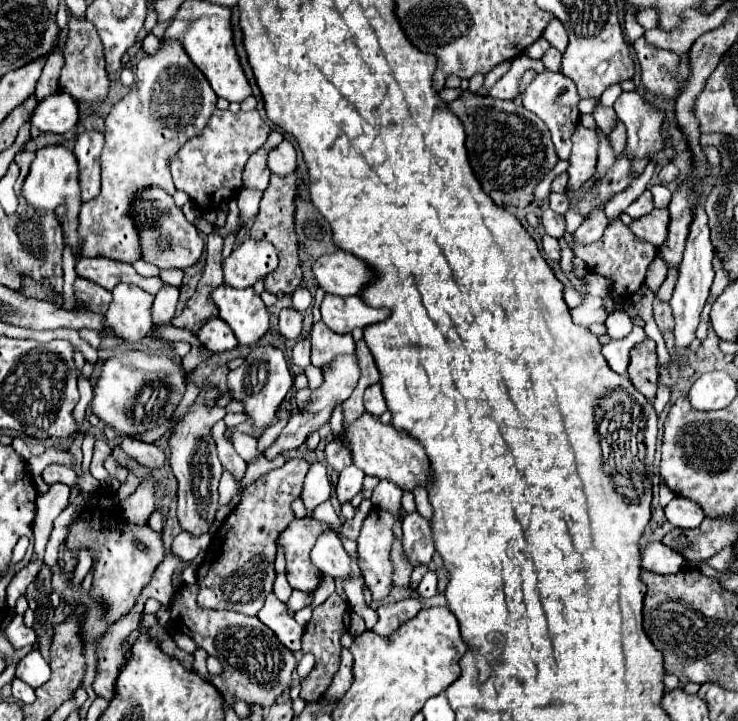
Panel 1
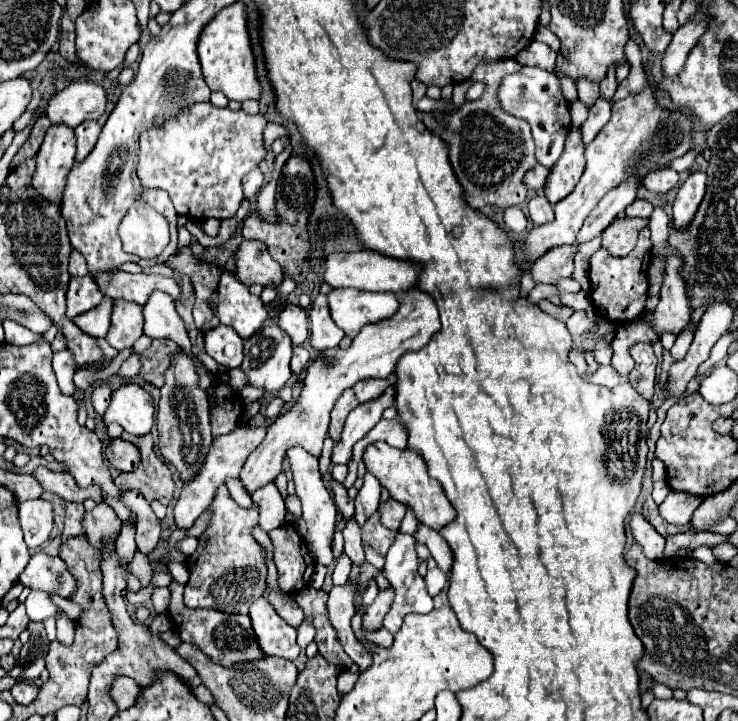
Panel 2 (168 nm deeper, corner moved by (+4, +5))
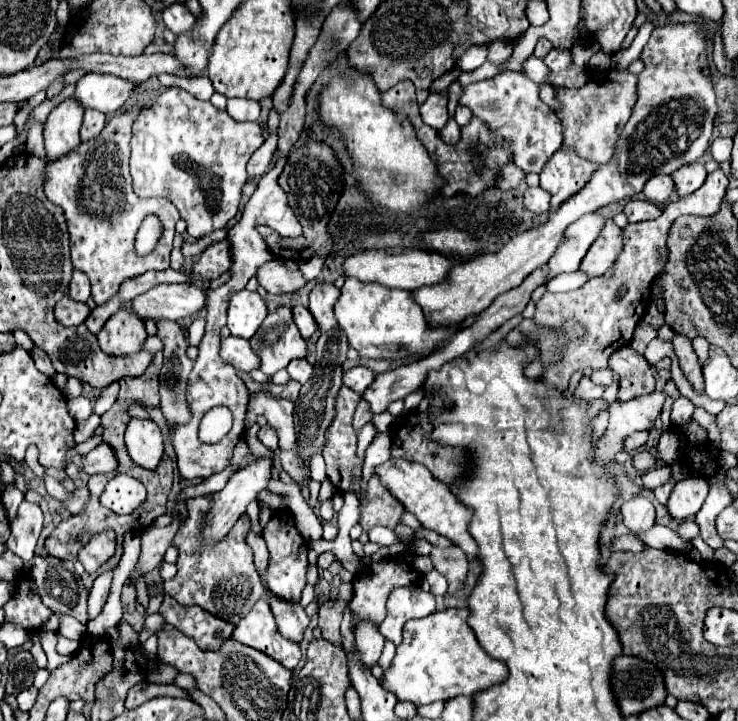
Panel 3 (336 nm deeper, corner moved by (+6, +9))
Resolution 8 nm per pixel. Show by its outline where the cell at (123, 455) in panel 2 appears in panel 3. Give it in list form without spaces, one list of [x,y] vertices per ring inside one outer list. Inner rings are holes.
[[[101,442],[97,448],[93,448],[89,454],[83,456],[81,468],[85,474],[107,474],[107,472],[115,474],[117,460],[115,454],[111,452],[111,446]]]

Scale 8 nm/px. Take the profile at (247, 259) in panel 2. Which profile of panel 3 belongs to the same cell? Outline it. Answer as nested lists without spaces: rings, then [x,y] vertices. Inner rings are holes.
[[[271,260],[263,264],[257,272],[259,284],[269,292],[269,294],[287,294],[287,292],[297,292],[301,290],[307,280],[299,270],[287,270],[283,262]]]

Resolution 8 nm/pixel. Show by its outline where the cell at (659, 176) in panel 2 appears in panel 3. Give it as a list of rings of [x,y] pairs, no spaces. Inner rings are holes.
[[[653,176],[647,184],[645,184],[645,190],[643,194],[647,196],[647,200],[651,200],[653,204],[659,204],[659,202],[667,202],[671,192],[673,192],[675,184],[669,176]]]

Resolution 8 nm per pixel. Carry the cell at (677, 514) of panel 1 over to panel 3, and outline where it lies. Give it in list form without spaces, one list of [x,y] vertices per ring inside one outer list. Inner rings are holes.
[[[687,478],[677,482],[667,502],[669,514],[677,520],[693,518],[701,510],[707,498],[707,492],[709,492],[709,486],[703,478]]]

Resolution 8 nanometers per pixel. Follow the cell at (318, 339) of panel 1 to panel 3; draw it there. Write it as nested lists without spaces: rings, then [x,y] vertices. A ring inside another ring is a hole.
[[[319,282],[311,292],[309,292],[309,310],[319,322],[319,330],[327,332],[337,326],[337,318],[333,314],[333,306],[339,298],[339,288],[327,282]]]

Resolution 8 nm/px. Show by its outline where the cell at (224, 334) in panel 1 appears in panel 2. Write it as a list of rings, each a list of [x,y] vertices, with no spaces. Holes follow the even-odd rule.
[[[219,324],[203,334],[205,352],[223,366],[237,368],[243,360],[243,340],[233,332],[233,328]]]

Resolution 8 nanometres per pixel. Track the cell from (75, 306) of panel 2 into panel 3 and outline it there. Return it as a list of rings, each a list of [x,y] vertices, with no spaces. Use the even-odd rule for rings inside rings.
[[[63,296],[63,298],[55,304],[53,314],[55,314],[55,320],[57,320],[61,326],[75,328],[75,326],[79,326],[79,324],[85,322],[85,318],[89,316],[89,308],[87,308],[87,304],[81,304],[81,302],[71,300],[69,296]]]

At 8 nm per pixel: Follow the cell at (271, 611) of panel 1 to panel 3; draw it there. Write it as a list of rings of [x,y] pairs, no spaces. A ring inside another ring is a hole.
[[[263,598],[237,624],[233,638],[243,642],[245,646],[251,646],[251,648],[271,656],[287,670],[293,670],[297,666],[297,662],[301,660],[299,646],[291,640],[285,640],[279,634],[271,608]]]

